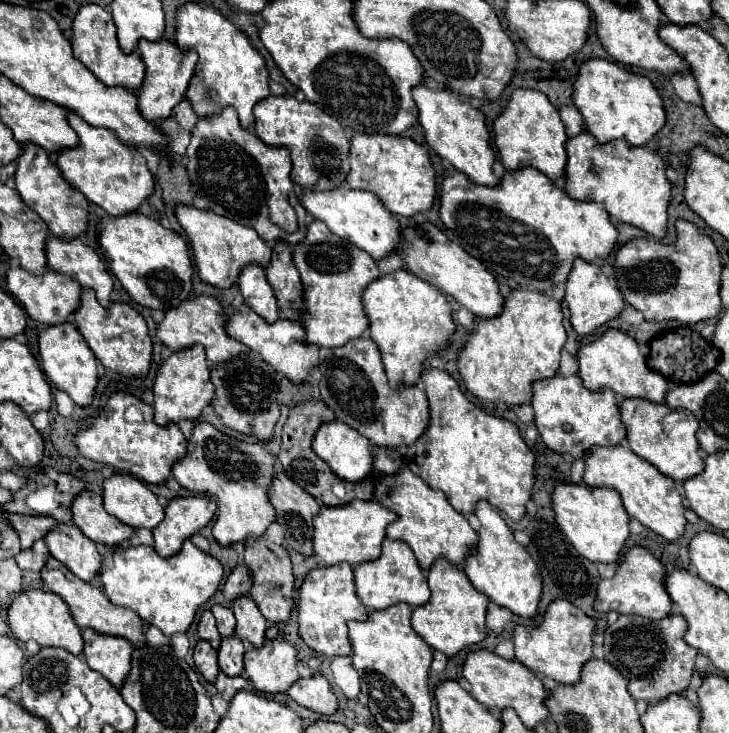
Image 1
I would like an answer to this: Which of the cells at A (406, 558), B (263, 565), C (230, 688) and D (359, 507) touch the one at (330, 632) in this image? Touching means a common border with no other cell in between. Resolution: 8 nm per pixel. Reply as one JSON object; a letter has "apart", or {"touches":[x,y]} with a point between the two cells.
{"A":{"touches":[356,591]},"B":{"touches":[295,597]},"C":"apart","D":{"touches":[341,562]}}

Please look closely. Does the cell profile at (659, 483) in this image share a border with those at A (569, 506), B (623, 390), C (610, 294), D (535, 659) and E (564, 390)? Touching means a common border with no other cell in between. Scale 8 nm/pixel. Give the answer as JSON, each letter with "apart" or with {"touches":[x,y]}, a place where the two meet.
{"A":{"touches":[614,490]},"B":"apart","C":"apart","D":"apart","E":{"touches":[601,445]}}

